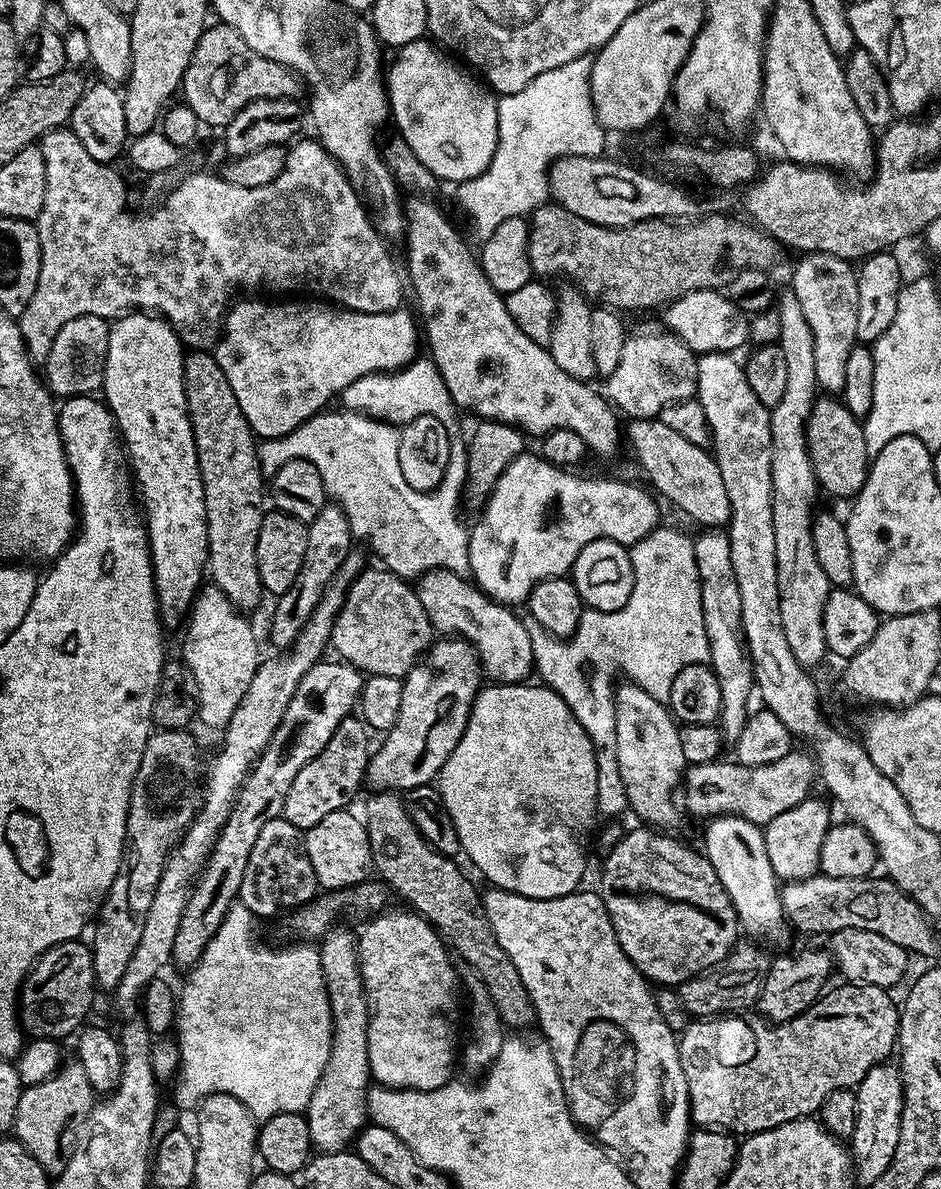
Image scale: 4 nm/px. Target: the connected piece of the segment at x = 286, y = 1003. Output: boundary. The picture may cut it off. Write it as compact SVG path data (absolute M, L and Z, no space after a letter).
M239 902L232 904L226 918L222 918L222 926L218 926L218 934L210 938L202 958L187 973L188 981L185 982L184 989L179 989L174 1036L180 1046L180 1070L175 1081L176 1104L180 1108L195 1109L203 1097L221 1092L238 1098L238 1102L242 1102L258 1122L266 1121L280 1112L303 1113L310 1102L314 1086L318 1086L326 1070L326 1062L332 1049L332 1015L330 998L326 994L326 978L322 978L320 949L308 942L292 942L296 944L288 944L285 948L267 948L266 945L260 944L259 938L256 937L256 924L257 917L253 916L246 906Z

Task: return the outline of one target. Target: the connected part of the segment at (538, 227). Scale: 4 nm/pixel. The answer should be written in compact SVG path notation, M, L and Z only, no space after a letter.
M547 202L533 210L528 220L530 226L528 242L530 266L532 267L533 273L540 278L548 278L544 276L565 276L565 278L568 279L565 281L571 282L588 297L589 301L595 302L597 305L607 305L607 307L617 310L625 310L624 308L657 308L657 310L660 310L669 304L673 304L675 300L680 300L686 294L698 292L702 288L723 289L732 280L735 273L746 270L747 268L772 270L772 267L786 255L785 249L782 247L779 240L775 240L773 236L762 231L755 223L747 219L744 219L744 221L724 214L714 214L699 220L700 219L691 222L673 222L665 219L646 219L640 223L631 224L630 227L610 228L587 222L586 219L580 218L578 214L571 213L570 210L566 210L560 204Z

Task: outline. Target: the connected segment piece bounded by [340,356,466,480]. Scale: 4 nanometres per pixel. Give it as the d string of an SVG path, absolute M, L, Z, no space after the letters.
M423 356L413 360L407 367L394 373L376 373L358 378L340 395L340 402L347 411L361 411L376 420L386 421L387 424L403 426L413 421L414 418L432 416L437 417L447 432L447 462L446 471L442 480L452 476L452 450L456 448L456 436L466 436L464 426L460 424L460 410L450 398L446 389L445 380L442 378L437 366L429 358Z

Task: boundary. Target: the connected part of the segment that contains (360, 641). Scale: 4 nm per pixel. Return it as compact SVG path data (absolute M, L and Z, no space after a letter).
M383 566L365 567L348 587L344 595L342 610L334 622L330 648L339 659L346 660L368 676L390 674L405 677L408 672L428 651L434 640L434 629L415 587L405 577L389 572Z

